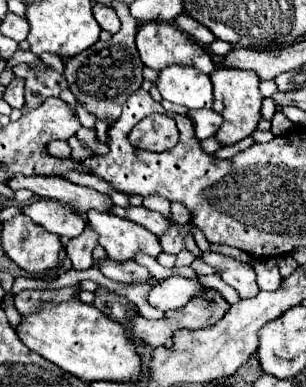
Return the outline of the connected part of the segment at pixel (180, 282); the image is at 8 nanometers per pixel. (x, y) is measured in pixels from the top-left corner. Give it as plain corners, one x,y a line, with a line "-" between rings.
176,275
156,285
148,295
148,303
160,311
170,311
170,309
184,307
190,299
200,297
202,293
206,293
206,289
200,283
196,283
194,279

